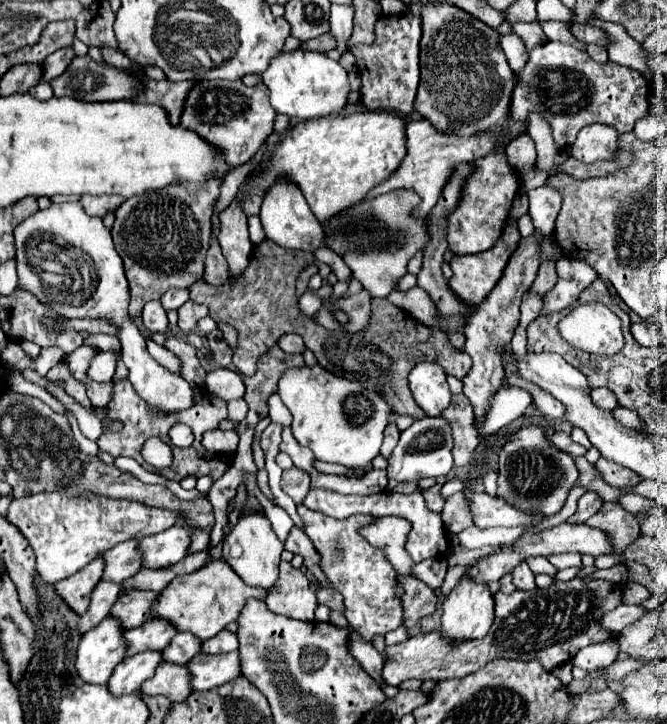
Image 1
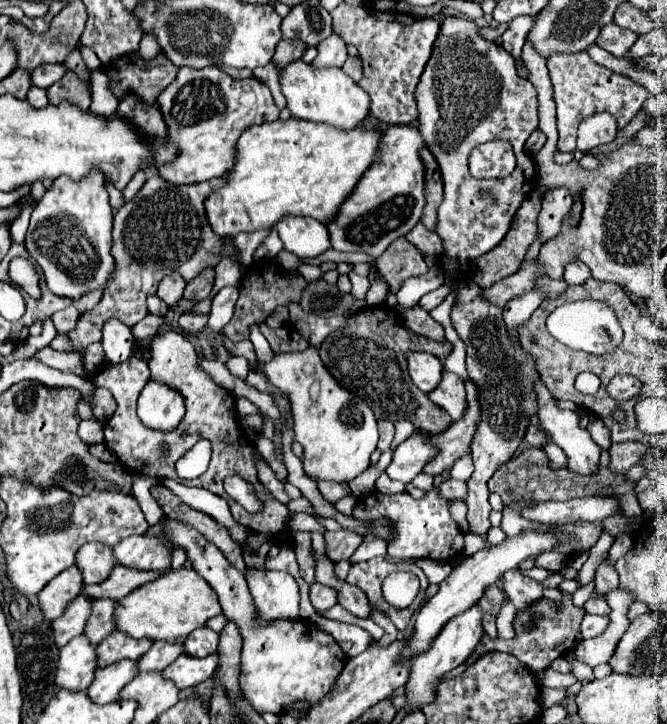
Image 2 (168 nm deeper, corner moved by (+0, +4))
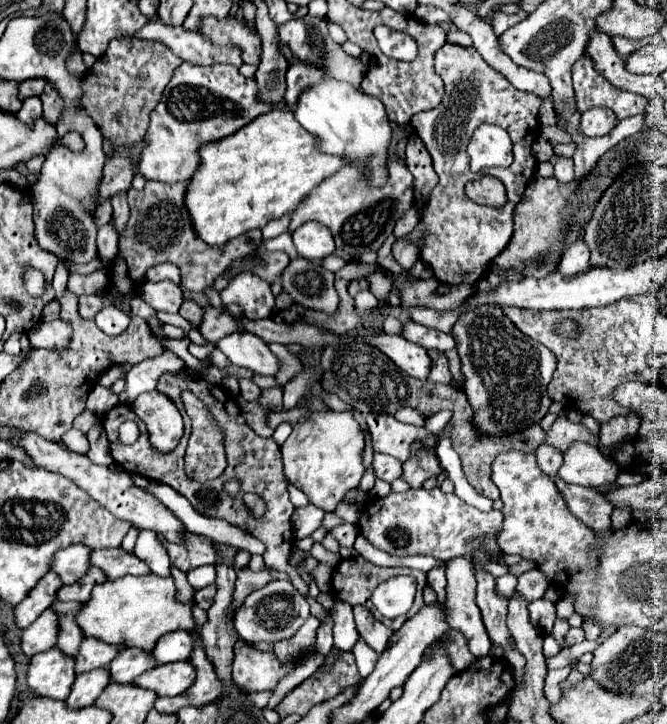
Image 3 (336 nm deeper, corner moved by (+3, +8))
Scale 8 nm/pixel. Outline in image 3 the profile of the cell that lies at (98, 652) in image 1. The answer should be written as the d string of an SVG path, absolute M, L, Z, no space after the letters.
M56 647L44 653L36 653L34 657L30 657L26 669L28 689L40 697L60 701L66 699L76 677L72 661L74 657L64 657L64 653L60 653Z

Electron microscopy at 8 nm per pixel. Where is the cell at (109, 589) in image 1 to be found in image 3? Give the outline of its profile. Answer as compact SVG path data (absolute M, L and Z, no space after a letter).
M46 609L26 631L20 631L20 649L26 657L48 651L56 645L58 621L52 609Z

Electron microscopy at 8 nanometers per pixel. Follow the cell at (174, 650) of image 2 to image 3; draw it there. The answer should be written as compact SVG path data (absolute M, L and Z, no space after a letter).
M124 649L110 663L110 679L114 683L132 683L140 673L152 669L152 657L140 649Z

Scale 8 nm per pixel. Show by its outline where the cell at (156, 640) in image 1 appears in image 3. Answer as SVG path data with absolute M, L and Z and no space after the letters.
M84 639L80 643L80 651L74 657L74 671L76 673L86 673L98 667L108 667L108 661L118 653L120 649L112 649L112 645L104 645L102 641L96 639Z

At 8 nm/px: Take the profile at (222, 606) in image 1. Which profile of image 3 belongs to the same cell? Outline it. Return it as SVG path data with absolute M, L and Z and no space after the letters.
M142 575L120 577L120 581L106 581L92 589L90 599L76 615L76 623L80 625L84 637L94 637L108 645L126 645L148 651L164 633L196 627L190 613L194 603L178 603L174 593L176 589L170 577Z

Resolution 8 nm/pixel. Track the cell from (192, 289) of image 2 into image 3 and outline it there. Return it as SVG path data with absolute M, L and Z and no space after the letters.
M186 299L184 305L180 307L180 315L182 315L192 327L198 327L200 321L202 321L202 305L196 303L194 299Z

